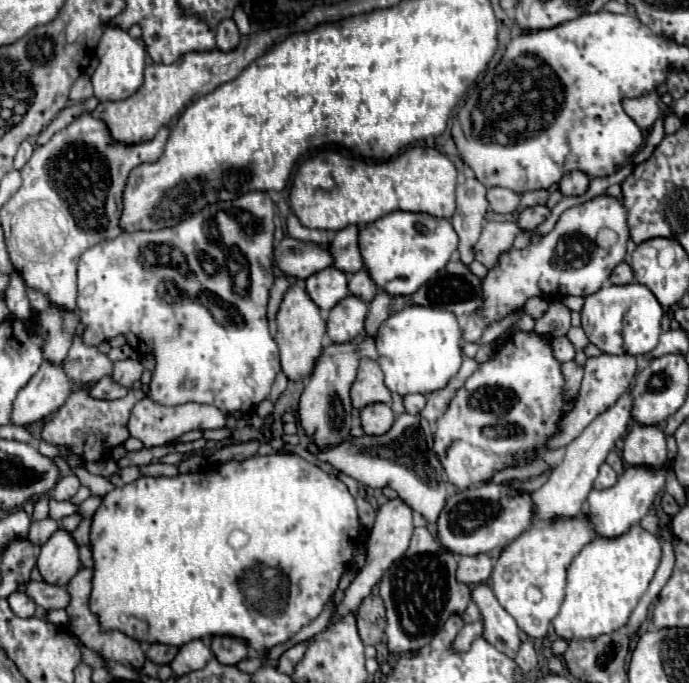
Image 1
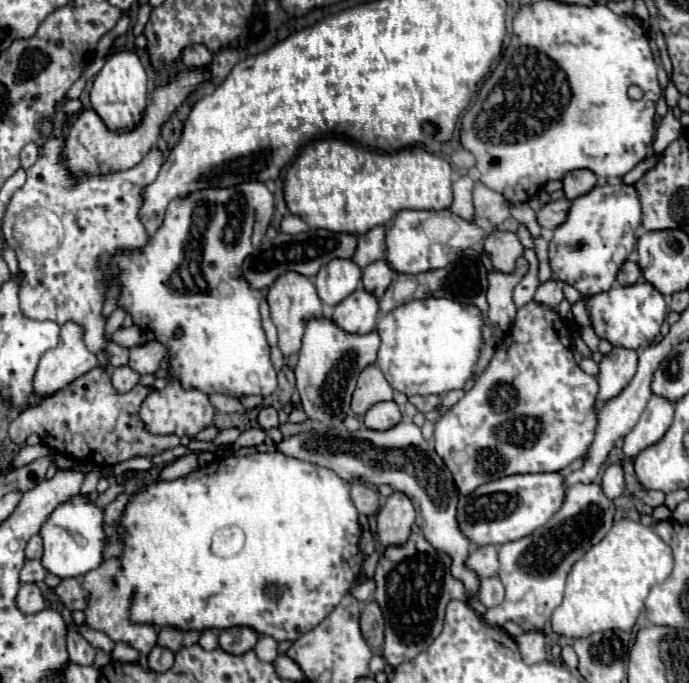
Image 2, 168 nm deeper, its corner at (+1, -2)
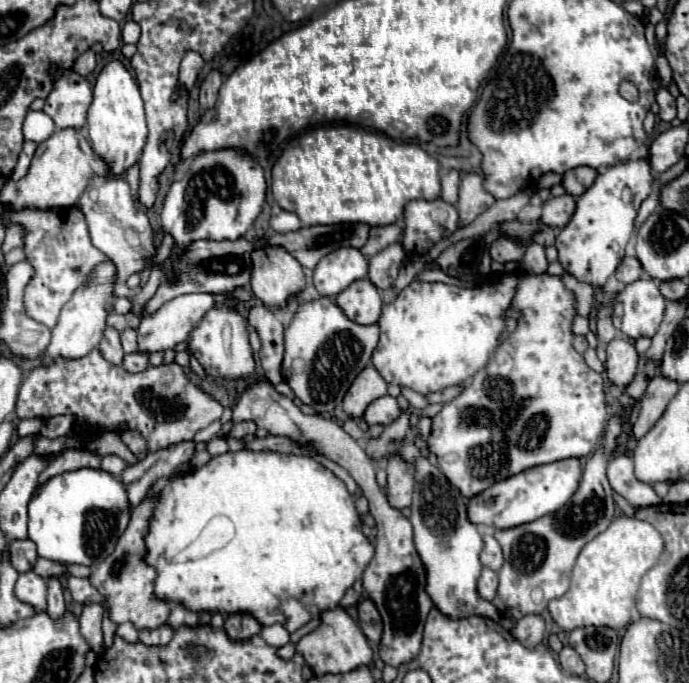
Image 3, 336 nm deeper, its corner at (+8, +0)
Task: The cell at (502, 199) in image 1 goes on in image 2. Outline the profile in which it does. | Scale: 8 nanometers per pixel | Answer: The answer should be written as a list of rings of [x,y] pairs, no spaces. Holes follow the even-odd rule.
[[[477,181],[473,187],[473,205],[475,205],[475,217],[487,219],[495,227],[509,217],[507,199],[501,193],[485,187],[481,181]]]

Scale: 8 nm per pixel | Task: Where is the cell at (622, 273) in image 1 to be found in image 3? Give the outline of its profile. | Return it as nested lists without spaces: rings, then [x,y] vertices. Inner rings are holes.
[[[624,257],[616,269],[616,277],[622,283],[632,283],[644,275],[644,269],[636,257]]]

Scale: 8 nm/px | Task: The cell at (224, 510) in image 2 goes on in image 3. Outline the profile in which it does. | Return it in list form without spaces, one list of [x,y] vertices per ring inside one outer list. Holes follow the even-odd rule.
[[[228,451],[224,455],[212,457],[204,467],[194,469],[192,473],[184,473],[170,481],[158,495],[158,501],[152,511],[150,527],[146,533],[146,563],[156,569],[156,581],[154,581],[154,597],[162,601],[174,601],[182,603],[182,607],[190,607],[190,611],[210,611],[210,613],[234,613],[234,611],[250,611],[262,625],[274,625],[282,623],[288,633],[294,633],[302,625],[312,621],[324,611],[332,609],[340,603],[346,589],[352,587],[352,583],[362,575],[364,567],[374,555],[374,547],[362,533],[362,523],[358,519],[354,499],[348,493],[346,485],[332,475],[322,463],[314,461],[312,457],[304,455],[282,455],[272,451]]]

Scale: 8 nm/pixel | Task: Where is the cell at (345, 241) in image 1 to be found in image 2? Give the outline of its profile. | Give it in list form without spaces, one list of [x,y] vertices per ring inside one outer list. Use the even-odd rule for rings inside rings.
[[[373,227],[369,233],[361,235],[353,261],[357,261],[361,267],[367,267],[373,261],[385,259],[385,233],[387,227]]]

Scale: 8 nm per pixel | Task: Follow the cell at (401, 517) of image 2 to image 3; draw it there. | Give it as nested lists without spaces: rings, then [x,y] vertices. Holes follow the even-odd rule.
[[[392,455],[388,461],[388,487],[386,497],[392,507],[398,507],[400,511],[410,507],[412,491],[414,491],[414,467],[410,463],[404,463],[400,457]]]

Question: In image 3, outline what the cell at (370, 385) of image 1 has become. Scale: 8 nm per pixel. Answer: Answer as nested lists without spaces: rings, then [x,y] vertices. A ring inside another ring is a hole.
[[[366,365],[354,379],[354,383],[350,385],[346,397],[344,397],[344,411],[350,417],[362,417],[362,413],[366,411],[366,407],[386,395],[386,381],[380,377],[380,373],[372,367]]]

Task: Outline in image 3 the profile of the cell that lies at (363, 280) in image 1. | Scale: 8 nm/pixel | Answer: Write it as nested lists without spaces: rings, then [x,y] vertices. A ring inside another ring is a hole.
[[[394,243],[368,259],[368,279],[378,289],[388,289],[398,277],[398,269],[404,261],[404,249],[400,243]]]

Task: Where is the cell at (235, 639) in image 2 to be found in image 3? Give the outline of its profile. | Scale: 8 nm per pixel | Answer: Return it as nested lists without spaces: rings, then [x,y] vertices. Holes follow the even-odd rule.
[[[236,613],[236,615],[228,615],[224,621],[224,631],[226,635],[230,635],[230,639],[250,639],[254,635],[258,635],[262,629],[262,625],[246,613]]]

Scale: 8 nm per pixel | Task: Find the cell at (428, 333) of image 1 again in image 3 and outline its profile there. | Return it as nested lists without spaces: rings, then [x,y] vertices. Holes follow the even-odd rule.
[[[504,273],[500,279],[476,289],[462,289],[446,283],[412,281],[396,301],[382,307],[378,319],[380,343],[372,363],[386,383],[414,389],[422,395],[460,385],[480,371],[496,349],[504,329],[502,313],[510,309],[518,279]]]

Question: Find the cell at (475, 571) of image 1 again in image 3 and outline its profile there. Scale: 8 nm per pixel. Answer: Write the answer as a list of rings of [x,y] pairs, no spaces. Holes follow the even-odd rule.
[[[484,533],[482,539],[484,539],[484,549],[480,553],[480,563],[484,567],[490,567],[492,571],[500,571],[504,559],[502,559],[502,549],[498,541],[492,537],[492,533]]]

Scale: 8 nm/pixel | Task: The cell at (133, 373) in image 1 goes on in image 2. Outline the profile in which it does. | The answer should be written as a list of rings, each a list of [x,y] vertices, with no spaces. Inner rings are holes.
[[[153,339],[147,341],[143,345],[137,345],[131,349],[131,357],[129,357],[129,367],[135,369],[137,373],[145,375],[145,373],[155,373],[159,369],[161,359],[167,355],[167,347]]]

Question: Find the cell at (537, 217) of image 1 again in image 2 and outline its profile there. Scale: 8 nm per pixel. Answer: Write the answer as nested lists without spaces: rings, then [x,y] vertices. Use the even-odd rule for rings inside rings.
[[[559,199],[559,201],[551,201],[547,205],[543,205],[537,213],[537,221],[541,227],[547,227],[547,229],[555,229],[559,227],[565,219],[567,219],[567,213],[569,213],[569,207],[571,207],[571,201],[569,199]]]

